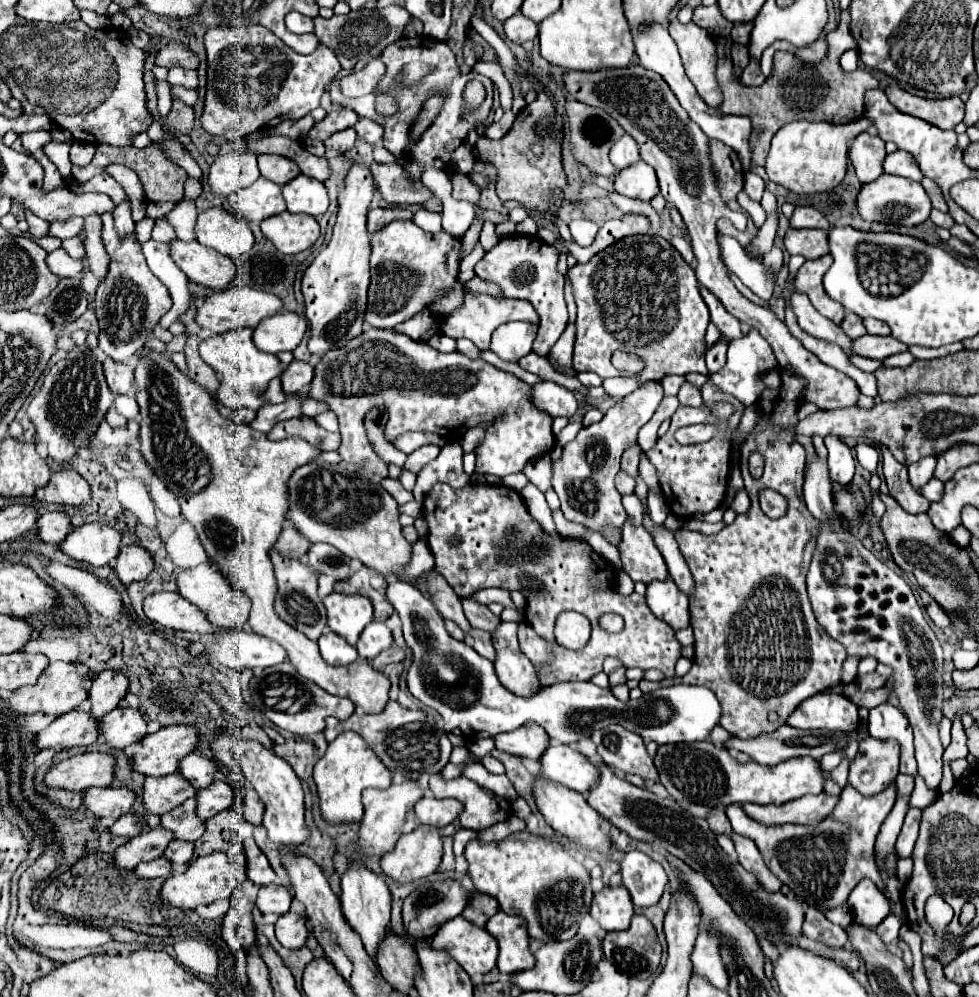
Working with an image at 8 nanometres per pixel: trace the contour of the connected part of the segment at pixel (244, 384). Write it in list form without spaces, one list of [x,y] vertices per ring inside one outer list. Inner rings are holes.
[[[251,328],[229,330],[225,334],[215,334],[207,340],[201,340],[199,344],[199,356],[217,372],[217,378],[219,378],[217,398],[231,410],[249,408],[258,411],[265,404],[261,394],[267,388],[269,380],[279,376],[283,370],[277,356],[265,354],[255,348],[251,340],[251,332],[253,332]]]

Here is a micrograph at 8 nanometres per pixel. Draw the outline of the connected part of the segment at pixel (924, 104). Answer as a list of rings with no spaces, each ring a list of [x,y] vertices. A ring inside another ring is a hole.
[[[891,82],[885,88],[885,94],[897,110],[921,118],[941,130],[953,130],[963,120],[963,102],[959,96],[921,98],[899,88],[897,82]]]

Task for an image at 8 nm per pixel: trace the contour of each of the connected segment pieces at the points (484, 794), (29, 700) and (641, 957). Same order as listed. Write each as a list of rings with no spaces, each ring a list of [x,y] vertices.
[[[435,774],[429,778],[429,788],[435,798],[457,798],[463,804],[463,812],[459,814],[463,828],[481,830],[497,822],[505,822],[511,816],[505,798],[463,776],[455,780],[443,780],[439,774]]]
[[[51,662],[43,674],[39,676],[37,684],[33,686],[23,686],[13,692],[11,698],[5,700],[5,708],[9,714],[51,714],[51,716],[61,716],[71,710],[75,710],[83,700],[87,698],[87,682],[83,676],[77,674],[75,664],[67,662]]]
[[[633,916],[629,930],[607,932],[603,954],[619,972],[645,980],[659,966],[661,946],[653,924],[645,916]]]

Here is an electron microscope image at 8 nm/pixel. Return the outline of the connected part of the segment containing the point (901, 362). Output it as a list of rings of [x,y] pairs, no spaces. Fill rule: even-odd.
[[[903,352],[903,354],[893,354],[893,356],[887,356],[883,360],[885,366],[909,366],[915,358],[909,354],[909,352]]]

